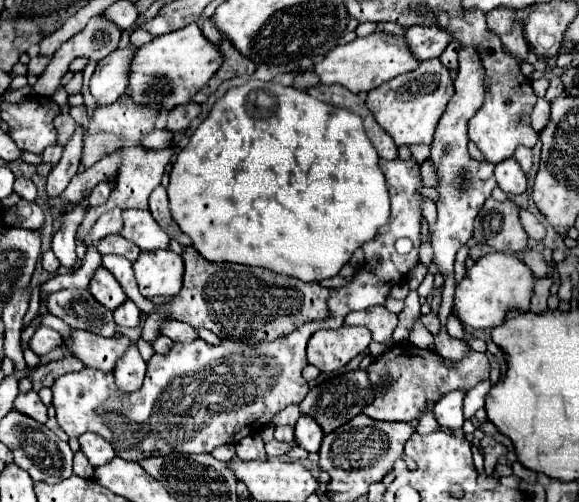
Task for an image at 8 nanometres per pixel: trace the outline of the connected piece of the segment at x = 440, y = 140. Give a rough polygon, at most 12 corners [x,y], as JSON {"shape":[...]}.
{"shape":[[458,52],[430,160],[440,172],[434,262],[452,272],[490,198],[494,164],[468,154],[484,66]]}

